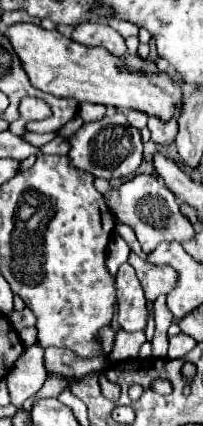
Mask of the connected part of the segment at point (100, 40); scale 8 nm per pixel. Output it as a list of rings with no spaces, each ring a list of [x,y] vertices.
[[[91,20],[81,22],[73,28],[71,38],[79,44],[85,44],[85,46],[107,48],[115,56],[127,52],[123,36],[117,30],[113,30],[109,24],[103,24],[103,22],[91,22]]]

